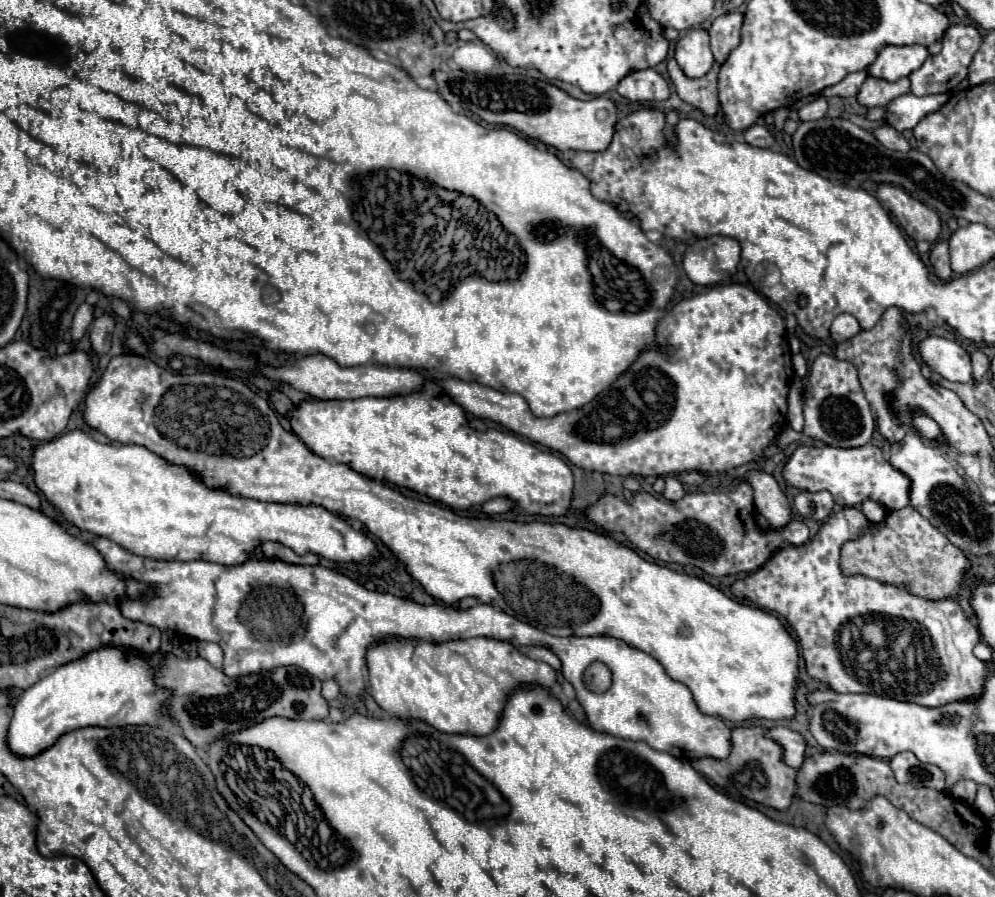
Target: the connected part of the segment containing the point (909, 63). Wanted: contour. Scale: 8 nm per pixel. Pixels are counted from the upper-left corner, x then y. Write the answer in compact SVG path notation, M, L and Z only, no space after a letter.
M920 44L886 46L878 54L874 64L870 64L868 72L870 72L870 76L894 82L894 80L908 76L916 68L920 68L920 64L924 64L926 58L928 58L928 48L920 46Z

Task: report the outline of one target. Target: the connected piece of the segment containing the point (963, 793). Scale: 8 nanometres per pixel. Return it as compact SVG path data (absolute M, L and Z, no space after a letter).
M960 780L958 784L952 786L952 796L956 800L964 800L964 804L972 806L974 804L976 790L978 790L978 784L976 782L972 782L972 780Z

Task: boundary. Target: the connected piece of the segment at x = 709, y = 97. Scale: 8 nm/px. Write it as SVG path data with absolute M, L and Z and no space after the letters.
M668 56L666 58L666 64L668 64L668 74L676 86L676 92L678 96L692 104L694 108L702 110L704 114L708 116L716 116L718 114L718 70L720 70L720 64L716 62L712 66L712 70L698 78L698 80L692 80L692 78L686 78L684 72L678 68L674 56Z

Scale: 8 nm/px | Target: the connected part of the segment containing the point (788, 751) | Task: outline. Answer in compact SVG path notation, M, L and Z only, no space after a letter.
M772 726L772 728L768 728L766 736L782 746L784 764L788 764L792 768L800 768L800 764L804 760L804 750L806 750L806 740L802 734L790 730L786 726Z

